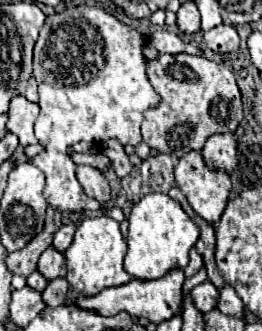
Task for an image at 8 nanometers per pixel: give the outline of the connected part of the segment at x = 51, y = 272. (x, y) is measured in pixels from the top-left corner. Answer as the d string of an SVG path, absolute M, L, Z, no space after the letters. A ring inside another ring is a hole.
M48 247L40 261L38 261L38 271L44 273L44 277L48 277L50 281L56 279L56 277L64 277L66 275L66 259L64 259L64 253L60 253L56 247Z

